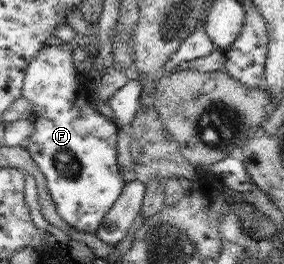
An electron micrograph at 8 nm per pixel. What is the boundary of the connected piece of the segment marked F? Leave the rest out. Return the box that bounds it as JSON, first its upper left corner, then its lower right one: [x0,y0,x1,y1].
[21,41,126,234]

